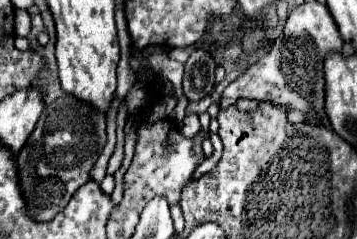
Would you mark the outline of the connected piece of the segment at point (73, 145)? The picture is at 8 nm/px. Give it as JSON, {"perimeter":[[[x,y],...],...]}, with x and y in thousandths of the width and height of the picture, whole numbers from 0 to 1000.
{"perimeter":[[[148,71],[120,79],[126,130],[137,146],[137,176],[115,213],[132,238],[132,297],[120,331],[109,331],[104,364],[120,381],[120,473],[81,565],[64,623],[48,640],[48,749],[59,782],[59,816],[70,833],[76,900],[92,925],[137,925],[148,916],[199,833],[199,816],[249,757],[249,715],[272,674],[289,607],[300,590],[294,556],[294,481],[272,473],[232,423],[188,397],[160,322],[160,264],[154,264],[157,121]]]}

